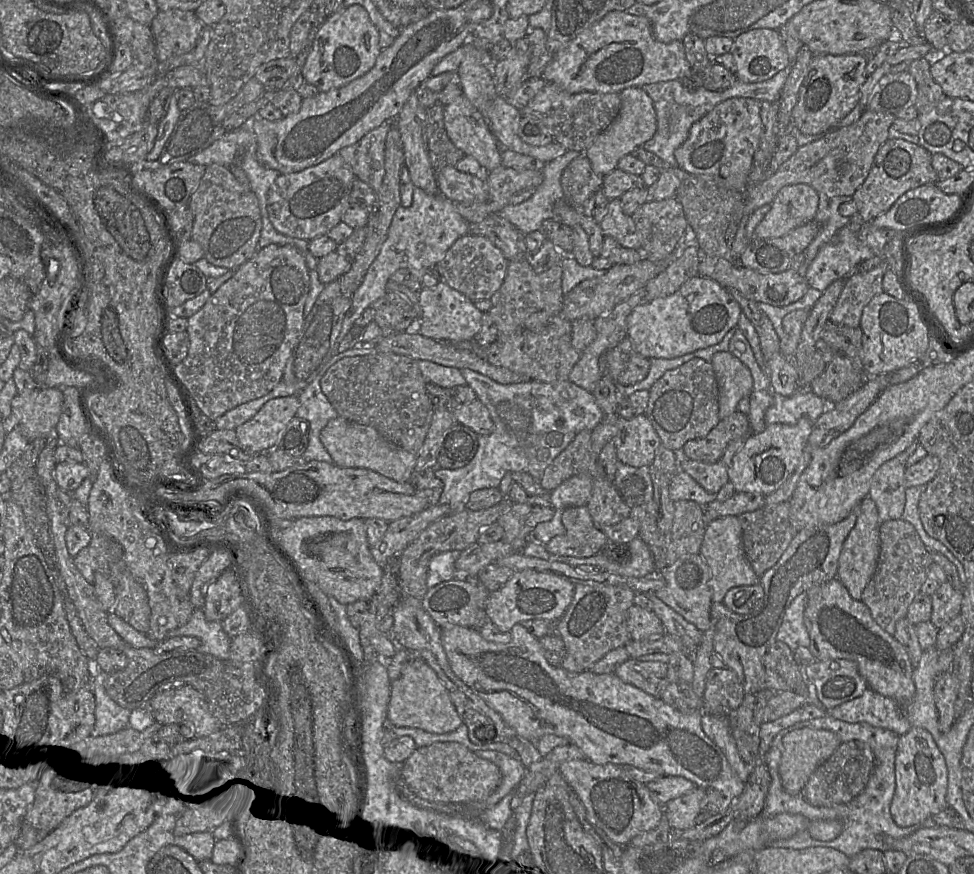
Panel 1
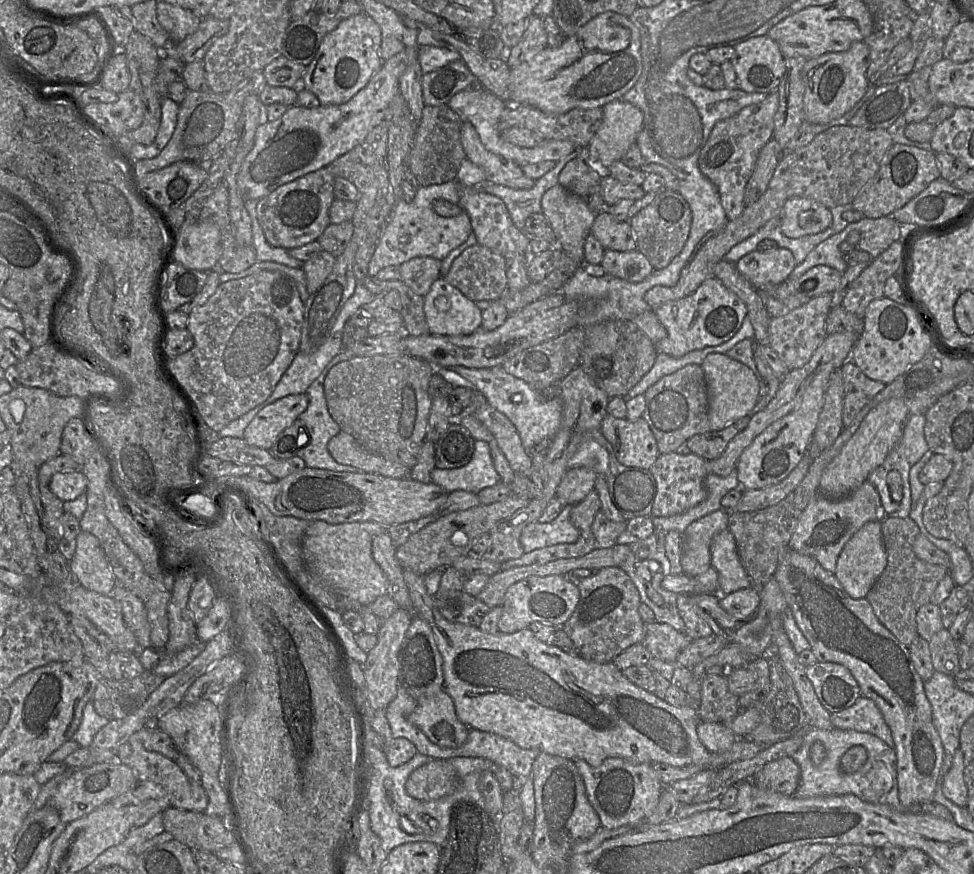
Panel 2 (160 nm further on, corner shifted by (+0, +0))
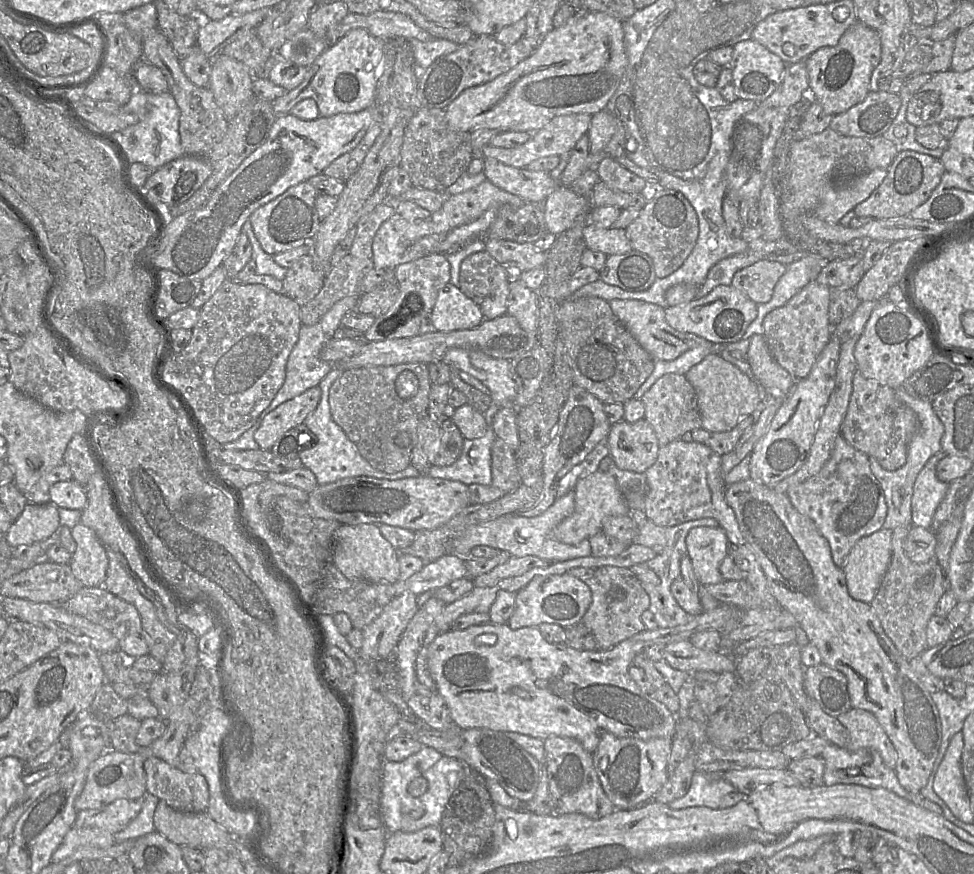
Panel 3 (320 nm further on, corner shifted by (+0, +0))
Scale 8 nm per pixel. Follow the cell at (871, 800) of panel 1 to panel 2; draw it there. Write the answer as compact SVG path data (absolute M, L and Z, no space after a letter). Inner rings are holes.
M838 728L812 729L805 734L802 746L791 758L798 764L801 772L800 782L793 796L810 798L853 794L863 801L887 804L903 812L905 806L901 804L898 796L895 750L873 734ZM815 742L821 742L826 748L827 755L820 765L814 765L809 757L809 749ZM856 745L866 748L867 761L857 772L847 774L841 768L841 758L849 748Z

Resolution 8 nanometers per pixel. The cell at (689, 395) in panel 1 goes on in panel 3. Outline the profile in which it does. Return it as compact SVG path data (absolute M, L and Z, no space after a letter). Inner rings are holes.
M669 373L660 377L641 398L645 414L644 419L655 431L659 447L680 439L686 432L701 428L701 415L698 409L697 395L685 375Z

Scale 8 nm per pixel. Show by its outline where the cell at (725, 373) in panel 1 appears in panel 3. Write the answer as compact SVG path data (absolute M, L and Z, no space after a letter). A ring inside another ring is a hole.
M711 353L691 367L685 377L697 395L701 428L711 432L731 430L745 416L751 416L760 402L757 385L732 363Z

